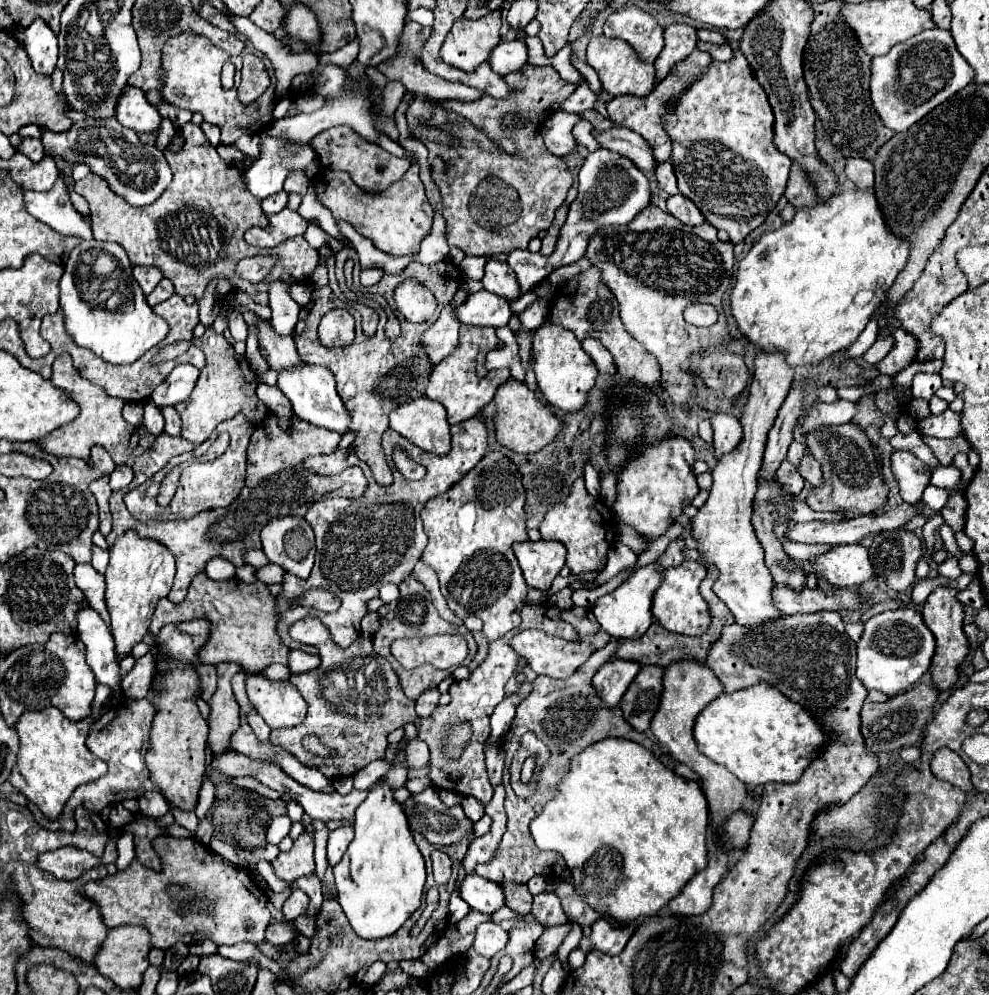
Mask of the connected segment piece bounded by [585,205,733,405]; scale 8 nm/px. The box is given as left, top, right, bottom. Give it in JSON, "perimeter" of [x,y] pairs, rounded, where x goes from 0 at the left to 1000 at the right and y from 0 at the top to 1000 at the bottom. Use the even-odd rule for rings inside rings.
{"perimeter":[[[654,206],[638,224],[608,228],[602,236],[598,236],[592,258],[600,268],[608,270],[608,284],[616,288],[626,303],[626,317],[632,331],[666,363],[668,389],[683,405],[695,407],[703,397],[701,377],[697,373],[697,357],[707,353],[713,343],[733,343],[735,327],[733,319],[727,319],[721,329],[713,331],[695,327],[691,321],[691,311],[699,305],[719,305],[723,311],[727,311],[727,315],[731,315],[729,298],[735,292],[741,276],[741,244],[729,244],[725,240],[725,230],[717,224],[697,228],[666,208]]]}

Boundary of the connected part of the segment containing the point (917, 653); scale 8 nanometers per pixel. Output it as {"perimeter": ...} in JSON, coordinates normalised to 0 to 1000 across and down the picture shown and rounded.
{"perimeter":[[[927,612],[895,614],[881,620],[875,626],[873,638],[867,646],[867,680],[875,692],[885,692],[897,701],[905,701],[921,692],[931,678],[939,672],[945,656],[945,642],[935,630],[933,620]]]}

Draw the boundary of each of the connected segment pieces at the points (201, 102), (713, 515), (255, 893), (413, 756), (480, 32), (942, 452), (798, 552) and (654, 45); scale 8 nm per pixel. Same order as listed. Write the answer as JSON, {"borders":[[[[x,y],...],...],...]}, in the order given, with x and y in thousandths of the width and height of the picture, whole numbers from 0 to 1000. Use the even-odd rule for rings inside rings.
{"borders":[[[[183,33],[175,39],[171,39],[163,51],[163,75],[165,75],[165,87],[161,89],[163,97],[183,110],[191,110],[195,114],[203,114],[205,120],[213,126],[219,126],[223,130],[223,144],[236,146],[244,136],[262,136],[272,126],[272,112],[276,110],[276,93],[278,93],[278,75],[274,61],[258,51],[258,55],[268,63],[268,71],[274,75],[272,89],[256,104],[246,106],[240,99],[240,83],[236,89],[228,91],[223,87],[223,67],[230,59],[234,59],[225,49],[217,47],[209,37],[195,35],[195,33]]],[[[765,355],[763,379],[757,389],[757,401],[747,419],[751,429],[751,441],[743,453],[731,457],[725,469],[719,473],[721,489],[715,506],[699,520],[699,540],[705,544],[709,566],[713,570],[725,570],[727,580],[721,586],[723,598],[739,612],[747,628],[767,628],[788,620],[788,612],[780,608],[782,580],[771,564],[771,550],[759,528],[759,506],[765,495],[765,475],[771,461],[776,435],[786,419],[792,401],[798,395],[802,383],[802,371],[788,359],[788,355]]],[[[161,839],[155,845],[155,853],[163,861],[165,873],[161,877],[134,863],[128,873],[98,885],[90,885],[78,893],[80,899],[100,910],[104,928],[108,932],[143,930],[153,938],[153,952],[165,956],[179,946],[193,950],[213,944],[219,950],[238,950],[244,946],[260,950],[268,944],[268,932],[274,926],[270,899],[254,883],[252,875],[232,867],[223,859],[213,857],[195,841],[185,843]],[[175,887],[185,891],[177,904],[169,899],[169,891]]],[[[418,743],[412,745],[412,771],[414,773],[424,773],[434,769],[434,753],[428,745]]],[[[507,9],[486,17],[486,19],[462,19],[446,45],[446,59],[468,71],[480,69],[480,65],[492,61],[496,45],[505,43]]],[[[933,438],[933,442],[945,455],[947,463],[951,467],[962,467],[966,455],[978,455],[980,453],[980,445],[976,439],[966,439],[964,441],[948,441],[945,439]]],[[[792,544],[793,554],[803,562],[822,562],[826,558],[838,554],[842,550],[841,548],[836,547],[813,547],[813,546],[804,546],[799,544]]],[[[634,7],[618,13],[610,25],[610,35],[636,43],[646,59],[654,63],[660,63],[670,49],[668,25],[660,15],[644,7]]]]}

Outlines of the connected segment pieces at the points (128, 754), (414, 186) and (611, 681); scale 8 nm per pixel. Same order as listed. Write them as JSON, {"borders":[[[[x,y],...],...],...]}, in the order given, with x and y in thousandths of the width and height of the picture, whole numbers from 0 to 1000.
{"borders":[[[[139,703],[139,705],[128,705],[122,711],[116,711],[116,715],[108,715],[100,721],[100,725],[96,725],[90,733],[88,739],[88,753],[100,761],[102,765],[108,767],[110,775],[106,781],[100,781],[98,785],[92,787],[84,787],[80,789],[74,799],[70,801],[70,805],[64,811],[62,821],[58,821],[56,825],[48,823],[33,807],[29,807],[29,813],[35,821],[35,825],[48,833],[60,833],[60,829],[64,833],[72,833],[74,831],[74,815],[78,809],[84,809],[86,813],[100,817],[104,815],[108,809],[112,809],[114,805],[124,805],[124,803],[139,803],[141,797],[147,795],[157,795],[157,789],[151,783],[151,775],[145,769],[145,761],[151,753],[151,735],[153,735],[153,727],[157,721],[157,711],[153,709],[151,703]]],[[[416,164],[414,172],[399,182],[391,192],[385,194],[371,194],[363,190],[357,180],[347,172],[325,170],[316,180],[319,196],[325,206],[329,206],[339,222],[351,222],[371,238],[383,252],[391,256],[420,256],[424,254],[424,244],[436,232],[438,226],[438,208],[430,198],[428,184],[424,180],[424,166]]],[[[618,664],[618,668],[608,670],[600,678],[598,688],[610,709],[614,713],[620,713],[626,709],[630,696],[634,694],[636,686],[642,682],[644,676],[646,668],[638,668],[638,664]]]]}

